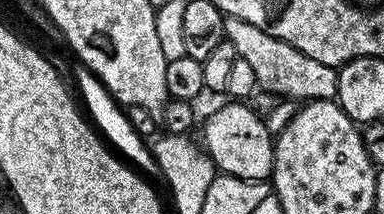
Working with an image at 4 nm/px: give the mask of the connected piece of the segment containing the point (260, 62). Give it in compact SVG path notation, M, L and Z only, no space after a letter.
M227 18L225 22L226 41L233 44L241 60L249 60L249 68L257 76L260 91L268 90L280 99L332 101L337 95L338 69L329 64L320 64L313 56L305 56L285 40L275 37L270 29L254 26L245 20Z

